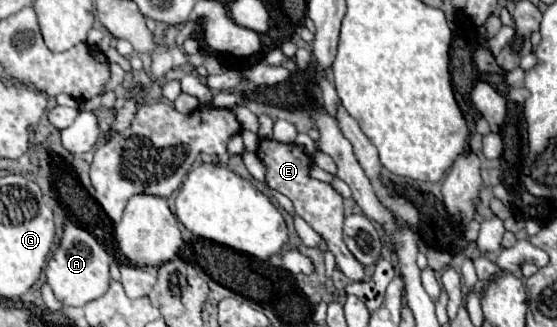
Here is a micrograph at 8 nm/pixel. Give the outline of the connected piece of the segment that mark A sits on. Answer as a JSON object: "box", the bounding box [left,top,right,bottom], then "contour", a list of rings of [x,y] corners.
{"box":[45,222,120,306],"contour":[[[67,222],[67,226],[65,226],[61,244],[59,244],[57,252],[53,254],[53,260],[55,262],[47,262],[45,276],[47,276],[47,282],[53,288],[55,296],[65,306],[83,306],[83,304],[103,296],[112,281],[120,283],[119,263],[111,264],[111,256],[105,252],[105,248],[87,230],[81,230],[79,226],[71,224],[71,222]]]}

